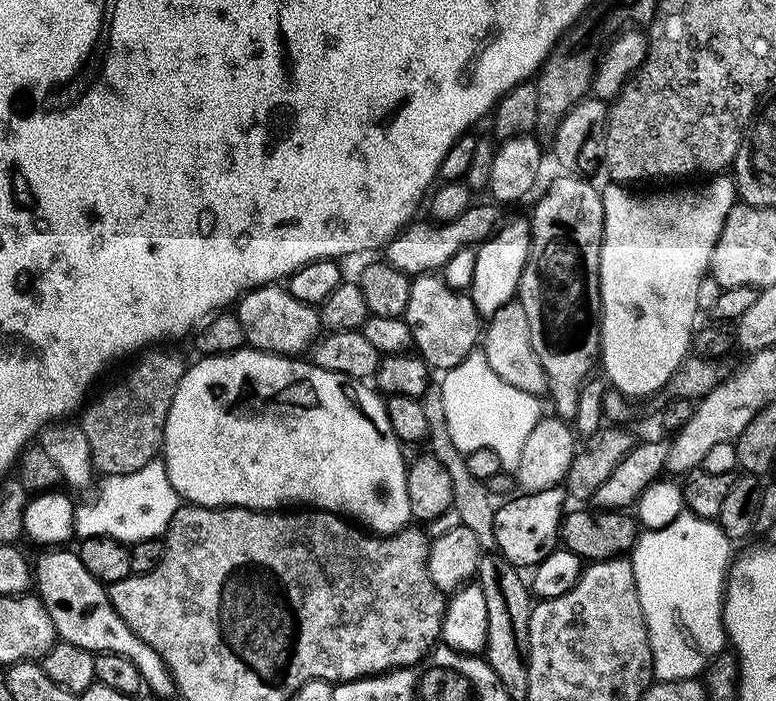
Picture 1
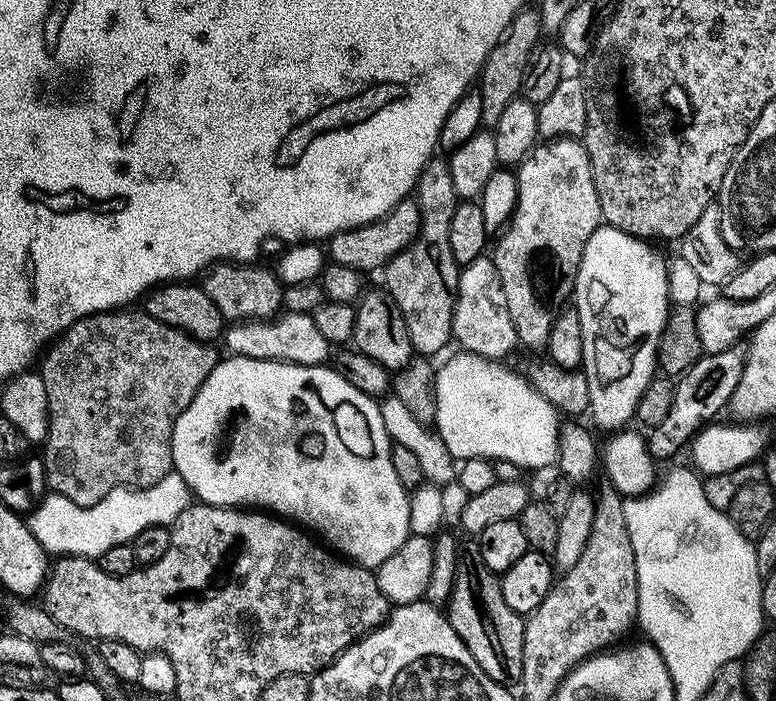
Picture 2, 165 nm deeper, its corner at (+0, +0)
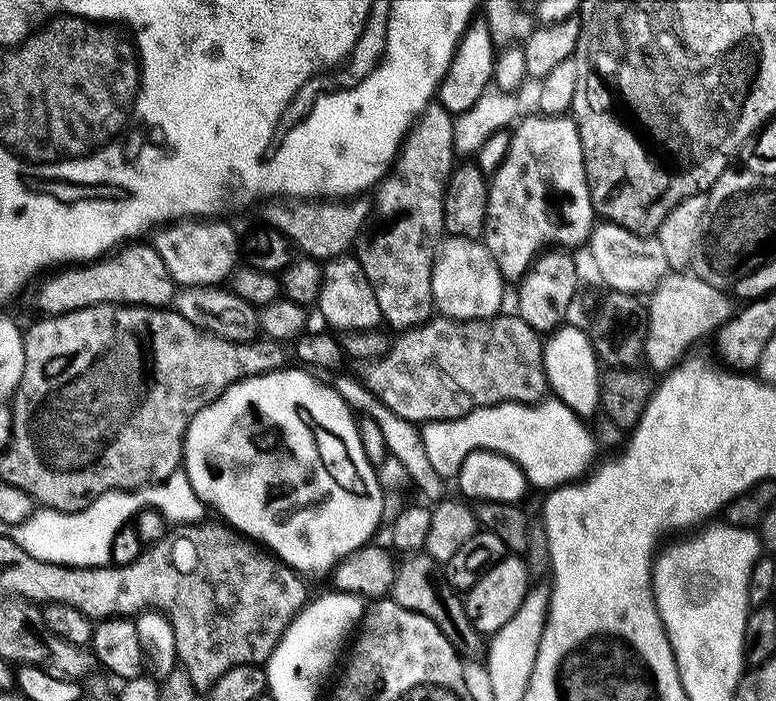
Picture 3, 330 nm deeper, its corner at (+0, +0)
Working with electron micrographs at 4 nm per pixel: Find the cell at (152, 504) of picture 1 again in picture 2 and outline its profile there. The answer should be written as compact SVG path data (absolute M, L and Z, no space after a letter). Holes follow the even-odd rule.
M173 470L149 487L116 487L90 507L78 506L65 495L51 491L41 497L26 521L38 543L51 555L98 558L110 546L127 544L152 525L170 526L191 502L188 484Z

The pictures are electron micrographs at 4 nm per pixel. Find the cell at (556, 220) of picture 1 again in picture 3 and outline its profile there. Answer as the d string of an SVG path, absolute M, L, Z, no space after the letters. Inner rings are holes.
M568 114L535 115L525 115L511 129L510 150L506 150L502 166L491 173L488 182L482 243L508 282L519 282L533 260L553 246L576 250L579 244L587 245L594 227L582 138L576 121Z

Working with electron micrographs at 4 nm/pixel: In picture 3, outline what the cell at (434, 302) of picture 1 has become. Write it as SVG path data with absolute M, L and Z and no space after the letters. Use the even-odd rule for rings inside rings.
M433 102L416 119L400 146L396 163L375 189L374 220L380 223L380 232L369 240L361 239L354 255L370 286L374 286L374 298L378 298L383 323L389 324L389 329L416 328L434 316L432 267L446 236L444 195L457 160L453 113Z

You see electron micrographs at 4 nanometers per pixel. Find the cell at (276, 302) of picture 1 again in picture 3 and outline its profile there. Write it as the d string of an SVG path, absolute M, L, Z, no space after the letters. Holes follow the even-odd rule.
M224 218L178 220L161 227L151 237L152 247L158 250L162 262L166 262L166 270L170 270L170 278L181 289L220 286L235 273L242 256L242 240L226 221Z

